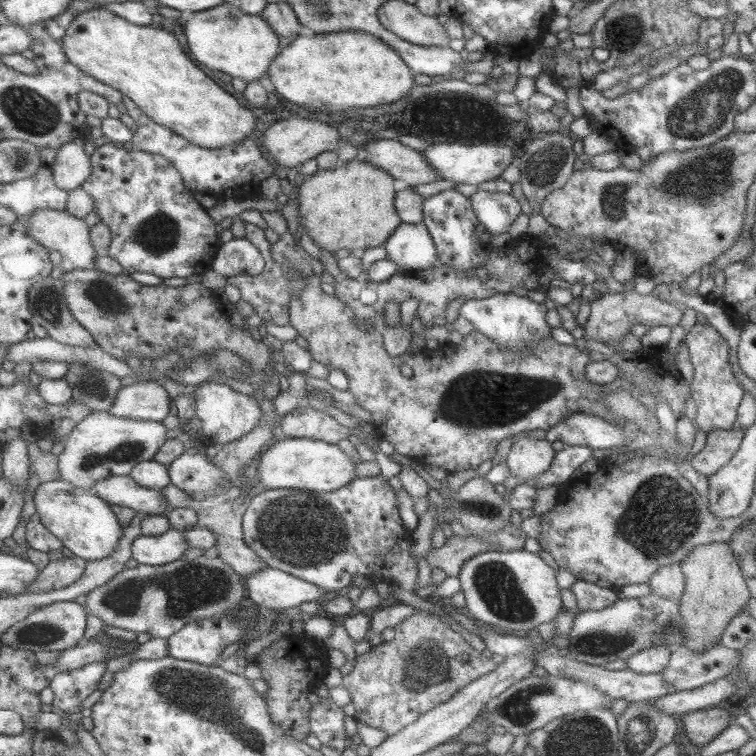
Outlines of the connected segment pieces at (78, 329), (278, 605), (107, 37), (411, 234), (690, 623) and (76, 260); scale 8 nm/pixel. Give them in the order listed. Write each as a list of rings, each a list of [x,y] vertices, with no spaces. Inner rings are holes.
[[[51,278],[35,284],[29,290],[33,322],[38,323],[53,338],[75,347],[95,347],[95,338],[72,314],[65,298],[65,280]]]
[[[273,567],[254,572],[245,578],[248,598],[265,613],[299,607],[307,601],[324,602],[332,596],[323,587],[297,578]]]
[[[101,6],[79,13],[72,22],[72,25],[67,29],[66,37],[63,39],[63,42],[63,50],[67,58],[69,58],[71,62],[74,62],[83,72],[121,91],[125,97],[128,96],[132,98],[137,103],[137,106],[140,106],[155,122],[174,130],[177,134],[183,135],[192,143],[202,147],[220,149],[224,146],[241,142],[243,139],[251,136],[251,132],[257,128],[257,118],[255,118],[255,114],[253,114],[249,108],[241,106],[241,102],[239,102],[235,96],[227,92],[223,86],[219,86],[217,82],[213,82],[213,80],[199,68],[199,66],[189,58],[189,54],[181,48],[177,36],[171,34],[169,28],[163,28],[163,26],[160,28],[151,28],[150,25],[135,24],[122,16],[116,15],[111,9]]]
[[[421,222],[417,224],[402,223],[397,226],[390,237],[382,244],[385,247],[387,258],[393,265],[397,265],[399,271],[426,271],[438,263],[438,256],[435,251],[435,246],[429,236],[426,226]]]
[[[728,542],[709,543],[696,546],[689,554],[679,562],[684,576],[684,591],[678,600],[678,613],[682,622],[682,634],[684,634],[684,646],[691,652],[706,651],[720,641],[721,635],[727,628],[733,616],[739,613],[747,605],[749,591],[743,581],[737,559],[727,546]]]
[[[39,209],[33,211],[28,217],[28,233],[39,244],[47,247],[49,251],[60,253],[67,258],[75,269],[95,269],[97,266],[97,251],[93,247],[90,237],[90,228],[84,219],[76,218],[67,211],[53,209]]]

